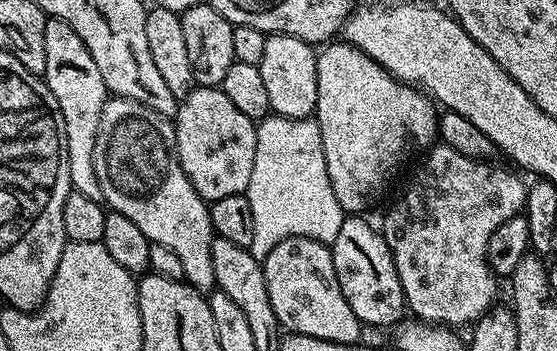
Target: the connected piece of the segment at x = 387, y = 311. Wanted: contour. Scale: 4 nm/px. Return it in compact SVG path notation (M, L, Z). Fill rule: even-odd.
M360 214L345 215L342 230L338 230L338 238L334 238L330 245L334 274L338 274L338 286L342 286L342 294L346 302L350 302L350 310L354 310L361 325L373 324L376 328L391 329L406 316L402 282L398 282L398 270L390 246L386 246L384 241L383 231L364 218Z

